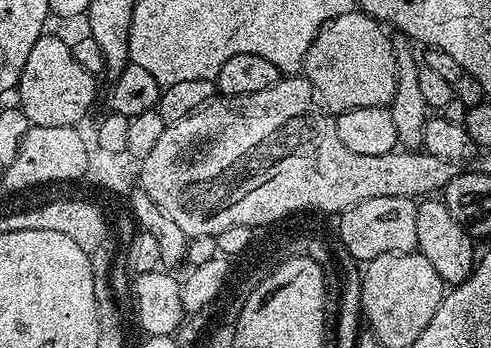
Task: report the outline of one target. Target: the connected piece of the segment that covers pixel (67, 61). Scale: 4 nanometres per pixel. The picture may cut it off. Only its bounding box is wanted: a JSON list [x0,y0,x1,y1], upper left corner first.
[17,33,97,127]

